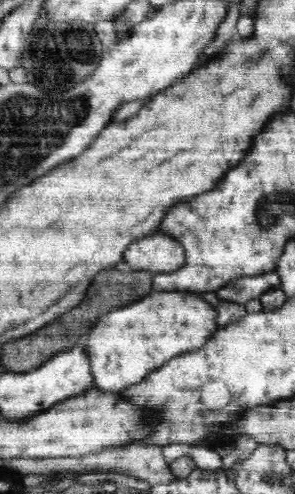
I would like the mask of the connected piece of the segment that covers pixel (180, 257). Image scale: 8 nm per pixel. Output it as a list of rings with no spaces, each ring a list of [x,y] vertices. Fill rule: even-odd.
[[[154,233],[134,240],[125,251],[124,263],[132,272],[170,273],[185,264],[185,249],[174,238]]]

